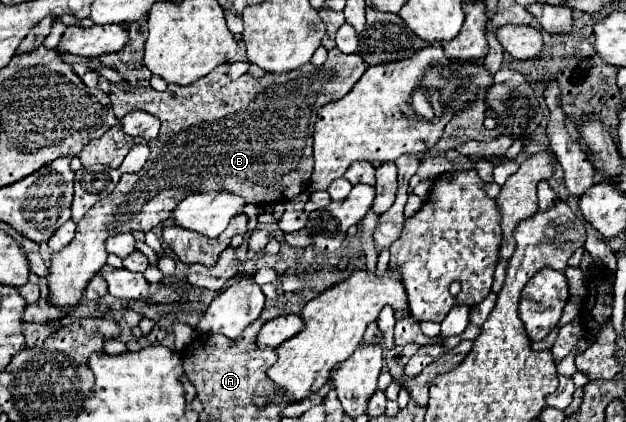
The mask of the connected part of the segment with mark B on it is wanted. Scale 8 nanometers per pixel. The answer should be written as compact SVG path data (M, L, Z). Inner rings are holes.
M337 48L329 50L329 56L323 66L305 64L303 68L297 68L287 74L265 74L261 78L251 78L243 74L237 80L229 80L225 74L225 66L217 66L207 76L199 78L195 84L179 86L169 84L165 92L157 92L151 86L133 86L129 82L123 82L123 86L111 84L109 100L115 116L121 120L127 112L133 108L141 108L161 120L161 134L157 138L157 144L151 140L147 142L151 154L145 162L145 166L135 174L123 174L115 190L97 202L77 224L75 238L67 248L61 252L55 252L51 256L49 266L49 292L51 292L51 304L61 308L65 314L69 314L81 300L81 292L85 290L87 282L107 260L105 240L119 232L135 232L143 230L149 232L163 220L167 220L167 214L175 204L179 204L185 196L193 192L207 192L207 190L225 190L231 194L241 196L245 202L255 204L273 204L273 202L287 202L295 196L299 196L305 186L309 184L311 172L313 172L313 124L317 118L317 110L333 102L341 96L345 96L353 84L363 76L367 70L367 64L359 54L343 54Z

